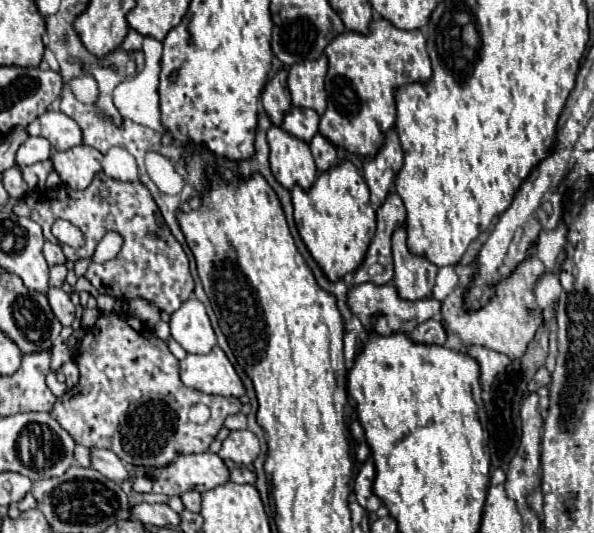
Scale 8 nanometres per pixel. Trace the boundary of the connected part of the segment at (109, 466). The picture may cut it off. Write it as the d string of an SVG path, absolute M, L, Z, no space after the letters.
M91 447L89 455L91 455L91 469L103 473L107 479L113 479L113 481L127 479L127 469L113 451L101 449L101 447Z

